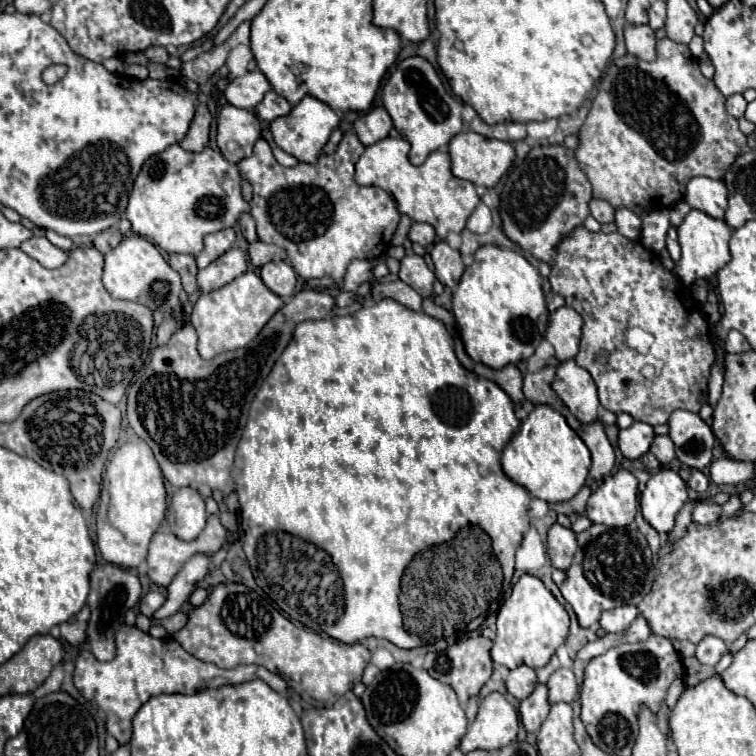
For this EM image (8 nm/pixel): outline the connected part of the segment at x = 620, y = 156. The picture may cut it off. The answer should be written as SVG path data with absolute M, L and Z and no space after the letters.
M661 39L661 41L657 43L657 59L651 61L651 63L641 61L641 59L637 59L635 55L625 55L625 57L621 57L621 59L615 59L615 61L605 69L605 75L601 77L599 91L597 91L597 99L593 101L591 111L589 111L589 115L587 115L583 127L581 127L579 147L575 149L577 163L579 163L581 171L587 175L587 179L589 179L591 185L593 185L593 197L611 203L615 209L627 207L627 209L631 209L631 211L655 211L655 209L669 209L669 207L673 207L677 201L681 201L683 195L685 195L685 187L687 187L687 183L689 183L691 177L703 175L703 177L711 177L711 179L723 179L725 171L731 167L731 163L737 159L741 147L747 143L747 137L739 131L737 119L727 113L725 101L727 101L727 97L715 87L715 83L713 83L711 79L703 77L703 73L699 71L699 61L697 61L697 57L691 55L691 51L689 51L687 45L675 43L675 41L671 41L671 39Z

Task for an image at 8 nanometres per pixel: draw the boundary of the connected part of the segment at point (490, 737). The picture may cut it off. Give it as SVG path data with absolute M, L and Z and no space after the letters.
M489 693L485 699L481 699L477 717L469 725L465 737L461 739L459 749L463 753L475 749L497 751L515 741L517 731L519 731L517 709L501 693Z

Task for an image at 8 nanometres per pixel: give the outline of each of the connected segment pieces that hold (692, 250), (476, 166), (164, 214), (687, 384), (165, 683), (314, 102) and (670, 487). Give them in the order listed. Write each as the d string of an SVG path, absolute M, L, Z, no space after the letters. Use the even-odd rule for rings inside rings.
M693 209L679 225L677 233L681 243L681 259L677 265L683 275L693 275L695 279L711 279L723 265L731 261L731 253L727 247L731 237L731 227L727 227L725 221L711 219L709 215Z
M463 131L449 141L449 155L453 161L451 169L453 169L455 177L467 179L481 187L493 187L505 175L505 171L511 167L511 163L515 159L515 149L507 141L487 139L475 131Z
M171 145L143 163L125 215L133 225L133 233L143 235L163 251L199 255L203 251L203 237L233 227L241 213L249 213L249 203L241 197L235 163L229 163L211 147L189 153L179 145Z
M577 227L569 239L565 239L551 263L551 289L561 295L567 307L575 309L583 317L583 337L575 363L587 369L597 385L599 401L613 413L629 413L635 421L649 425L665 425L669 413L685 409L699 413L707 399L707 381L711 365L715 361L715 347L711 331L703 315L699 313L693 297L683 297L681 283L667 271L659 257L647 251L641 241L629 241L621 233L589 233L585 227ZM641 327L655 337L655 343L645 355L631 349L625 341L625 331Z
M121 625L115 635L115 657L111 661L97 661L91 651L81 651L75 665L75 687L83 693L85 699L95 699L99 709L107 713L107 733L113 735L119 745L129 743L133 727L131 721L139 707L147 703L149 697L161 693L185 693L191 695L195 691L237 685L253 679L263 679L275 691L285 693L287 683L261 665L237 665L233 669L219 669L213 663L205 663L193 655L189 655L177 641L173 639L155 639L149 633Z
M307 95L307 97L303 97L303 99L291 109L289 115L275 119L275 121L269 125L269 129L271 129L271 133L273 133L275 143L277 143L285 153L293 155L293 157L295 157L297 161L301 161L301 163L315 163L317 157L319 157L319 153L321 153L321 149L323 149L323 145L329 141L331 133L337 129L339 121L341 121L339 115L337 115L329 105L325 105L323 101Z
M661 469L649 477L645 491L640 493L639 503L645 521L657 533L669 533L687 499L685 481L675 471Z

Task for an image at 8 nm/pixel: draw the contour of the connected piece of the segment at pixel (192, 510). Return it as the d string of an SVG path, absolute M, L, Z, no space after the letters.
M191 487L177 489L173 493L171 507L167 511L167 521L169 521L171 531L181 541L197 539L207 521L203 497Z

